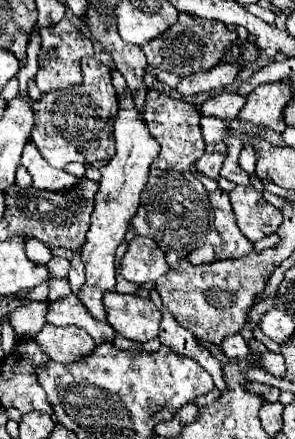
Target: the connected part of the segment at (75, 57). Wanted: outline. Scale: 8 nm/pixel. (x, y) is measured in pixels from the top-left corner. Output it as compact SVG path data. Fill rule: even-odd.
M66 17L54 27L42 27L40 37L42 37L42 47L40 47L40 53L38 53L38 73L34 77L36 83L38 83L38 89L42 93L48 93L48 91L64 89L64 87L70 87L70 85L80 85L82 83L80 59L94 55L92 41L86 39L82 35L82 31L78 31ZM48 49L54 49L56 57L48 57Z

